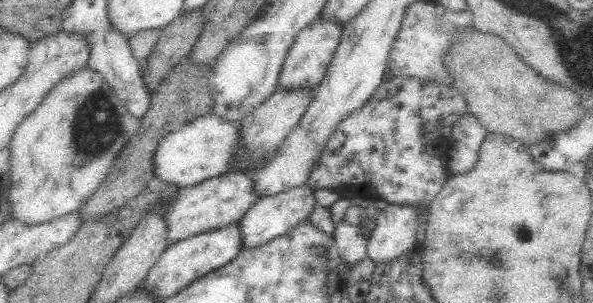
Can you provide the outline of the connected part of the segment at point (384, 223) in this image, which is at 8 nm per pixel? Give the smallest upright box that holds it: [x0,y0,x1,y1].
[368,200,431,263]

